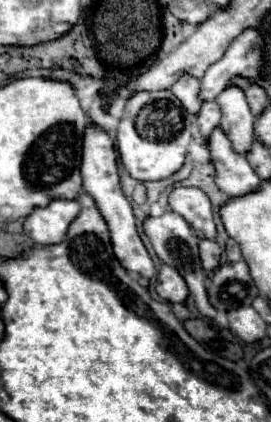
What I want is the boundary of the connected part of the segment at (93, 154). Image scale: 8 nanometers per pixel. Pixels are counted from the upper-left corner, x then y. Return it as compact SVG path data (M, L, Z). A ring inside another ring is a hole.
M88 125L86 127L86 135L84 135L84 147L82 147L82 181L84 181L84 191L98 203L98 211L102 213L102 217L108 221L108 229L110 229L110 239L112 239L112 249L114 255L118 257L118 261L122 263L122 267L126 267L126 271L142 275L146 279L152 279L156 275L154 263L142 243L142 239L138 237L136 231L136 219L132 213L132 205L128 203L128 199L124 197L120 183L118 183L118 169L116 169L116 151L114 151L114 143L112 139L98 129L96 125Z

